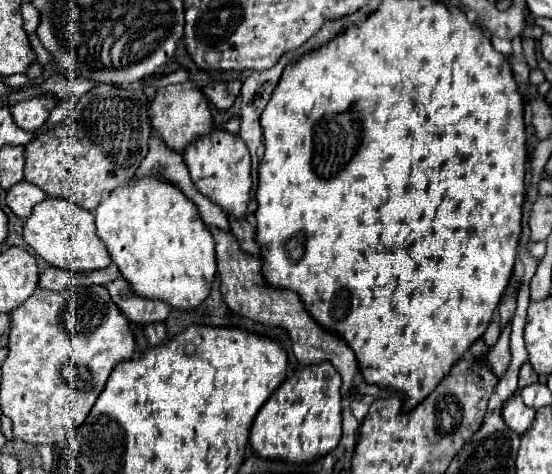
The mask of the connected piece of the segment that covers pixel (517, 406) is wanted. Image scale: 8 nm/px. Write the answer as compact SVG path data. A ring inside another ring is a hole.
M509 395L509 397L505 399L505 403L503 403L501 415L503 415L503 421L505 421L513 431L517 431L519 435L523 435L523 433L529 429L529 425L533 423L533 419L535 419L535 409L527 407L527 405L521 401L519 395Z

